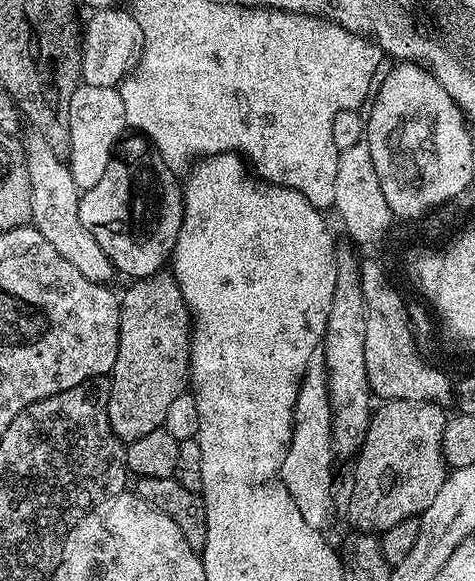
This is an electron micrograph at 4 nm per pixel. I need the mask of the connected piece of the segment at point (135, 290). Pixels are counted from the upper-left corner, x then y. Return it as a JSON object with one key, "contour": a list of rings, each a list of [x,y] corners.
{"contour":[[[169,270],[157,271],[146,279],[129,284],[131,287],[120,295],[120,333],[116,365],[110,380],[110,396],[104,405],[110,431],[123,444],[136,441],[147,433],[159,430],[168,417],[168,409],[176,397],[187,390],[190,381],[190,332],[192,320],[184,297]]]}

